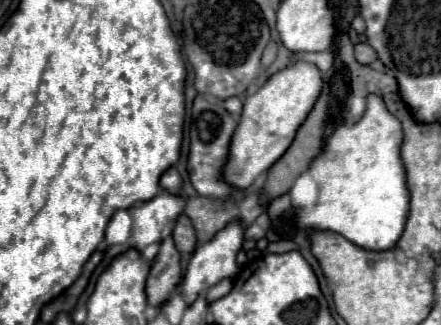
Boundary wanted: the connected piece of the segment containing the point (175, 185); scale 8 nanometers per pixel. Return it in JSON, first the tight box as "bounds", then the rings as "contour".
{"bounds":[161,167,181,193],"contour":[[[171,167],[163,173],[161,176],[161,187],[167,189],[167,191],[171,191],[171,193],[181,191],[181,175],[177,173],[175,167]]]}

